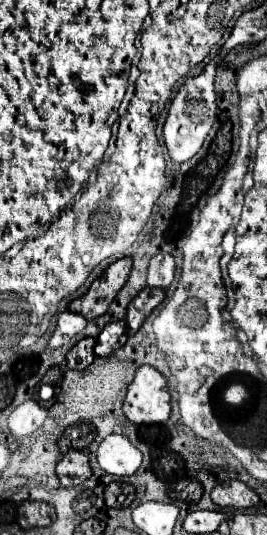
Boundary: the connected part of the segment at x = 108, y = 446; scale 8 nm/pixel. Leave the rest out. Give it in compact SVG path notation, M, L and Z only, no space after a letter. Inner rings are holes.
M111 434L97 448L99 466L113 476L129 476L141 466L141 452L127 440L127 436Z

